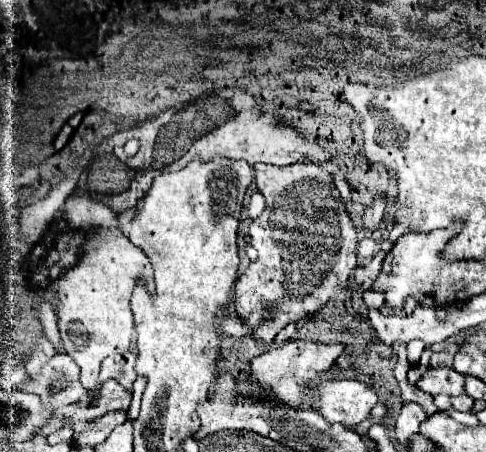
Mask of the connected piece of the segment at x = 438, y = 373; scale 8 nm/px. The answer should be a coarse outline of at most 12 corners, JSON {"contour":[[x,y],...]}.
{"contour":[[428,367],[416,381],[424,393],[464,395],[464,375]]}

